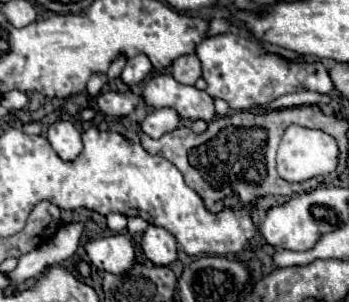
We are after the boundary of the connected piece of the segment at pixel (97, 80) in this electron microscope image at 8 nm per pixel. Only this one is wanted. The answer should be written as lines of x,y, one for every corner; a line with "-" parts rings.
103,73
103,75
93,75
91,79
89,79
89,83
87,83
87,89
89,89
89,95
99,95
99,91
103,89
103,85
107,83
107,75

